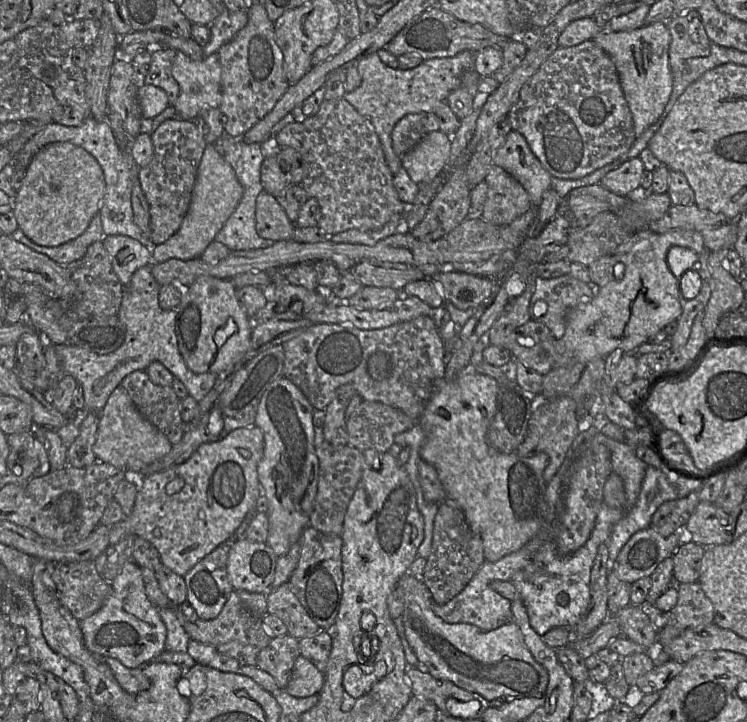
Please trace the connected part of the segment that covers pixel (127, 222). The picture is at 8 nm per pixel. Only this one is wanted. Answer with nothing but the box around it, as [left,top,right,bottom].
[11,117,155,254]

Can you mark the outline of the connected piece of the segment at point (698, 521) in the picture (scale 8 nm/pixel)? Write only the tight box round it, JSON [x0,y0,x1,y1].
[686,501,729,547]

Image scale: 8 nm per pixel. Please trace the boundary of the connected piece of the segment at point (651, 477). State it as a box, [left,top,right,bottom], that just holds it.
[604,465,678,562]

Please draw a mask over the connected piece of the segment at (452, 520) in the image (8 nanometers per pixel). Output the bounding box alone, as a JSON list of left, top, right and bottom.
[422,499,484,605]

